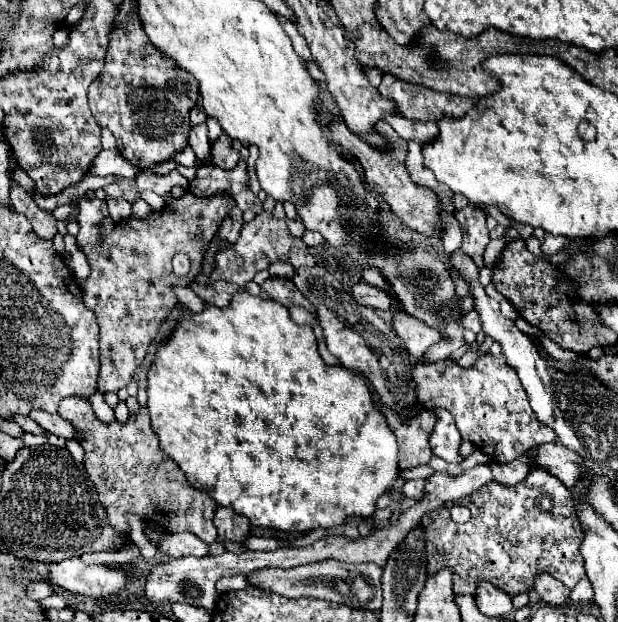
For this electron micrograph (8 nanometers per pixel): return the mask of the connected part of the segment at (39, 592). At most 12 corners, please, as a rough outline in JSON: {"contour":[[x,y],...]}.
{"contour":[[31,582],[27,596],[43,600],[55,592],[53,584]]}

